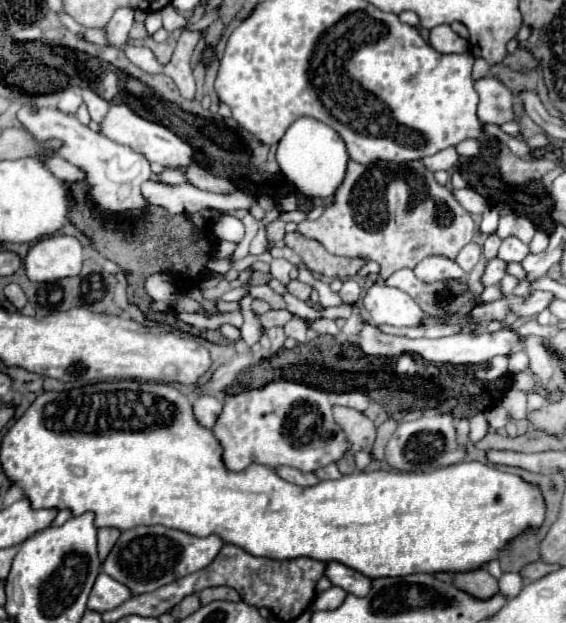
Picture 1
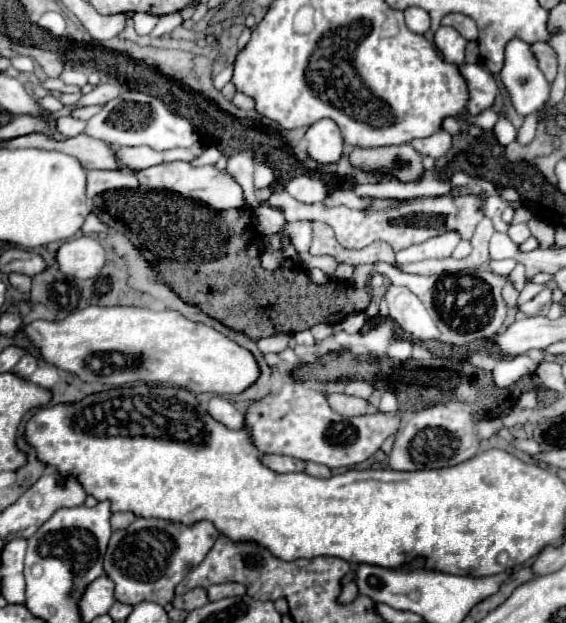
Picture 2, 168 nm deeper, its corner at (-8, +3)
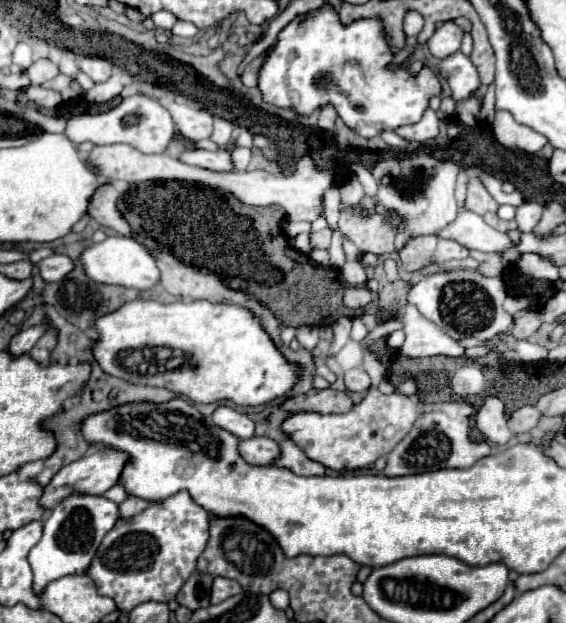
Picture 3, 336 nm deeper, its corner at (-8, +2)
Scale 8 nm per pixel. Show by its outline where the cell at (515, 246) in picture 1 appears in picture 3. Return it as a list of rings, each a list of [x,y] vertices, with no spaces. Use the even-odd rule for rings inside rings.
[[[524,202],[516,210],[516,222],[520,226],[520,232],[532,232],[534,226],[542,218],[542,206],[538,202]]]

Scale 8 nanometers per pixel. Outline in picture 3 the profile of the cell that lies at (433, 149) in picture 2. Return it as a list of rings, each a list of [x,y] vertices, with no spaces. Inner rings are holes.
[[[426,108],[422,114],[422,120],[418,124],[406,124],[402,128],[396,128],[396,134],[406,138],[406,140],[416,140],[416,142],[426,142],[430,138],[436,138],[439,134],[440,120],[434,110]]]

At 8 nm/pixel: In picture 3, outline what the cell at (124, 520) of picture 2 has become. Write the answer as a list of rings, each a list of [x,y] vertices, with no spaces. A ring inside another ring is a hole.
[[[128,496],[122,504],[120,504],[120,516],[122,518],[132,518],[136,514],[140,514],[150,502],[148,500],[142,500],[138,496]]]

